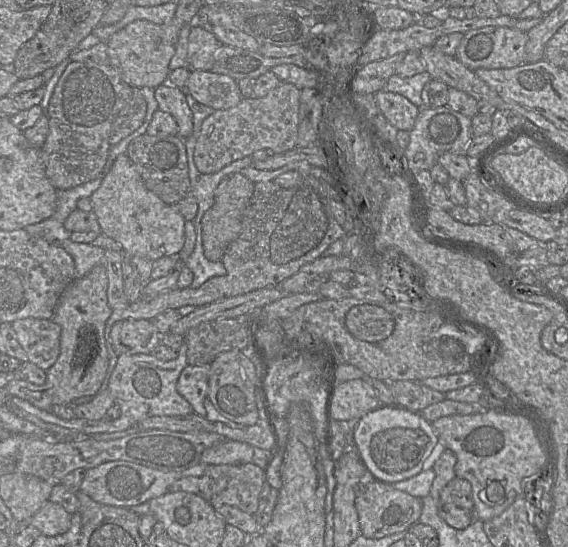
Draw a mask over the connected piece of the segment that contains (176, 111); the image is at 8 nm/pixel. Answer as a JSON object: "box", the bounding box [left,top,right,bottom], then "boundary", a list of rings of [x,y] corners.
{"box":[154,82,193,139],"boundary":[[[169,82],[154,89],[159,110],[169,113],[178,125],[178,136],[185,139],[193,131],[193,113],[187,103],[185,90]]]}

